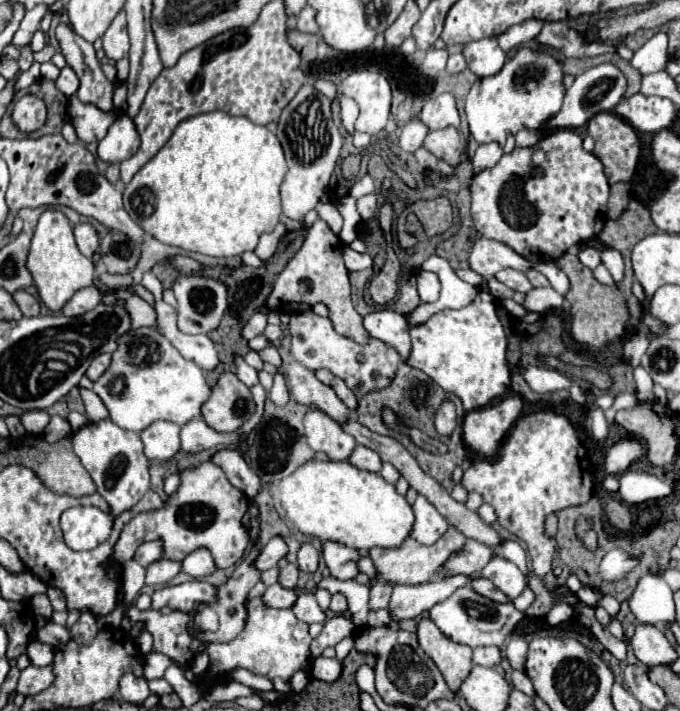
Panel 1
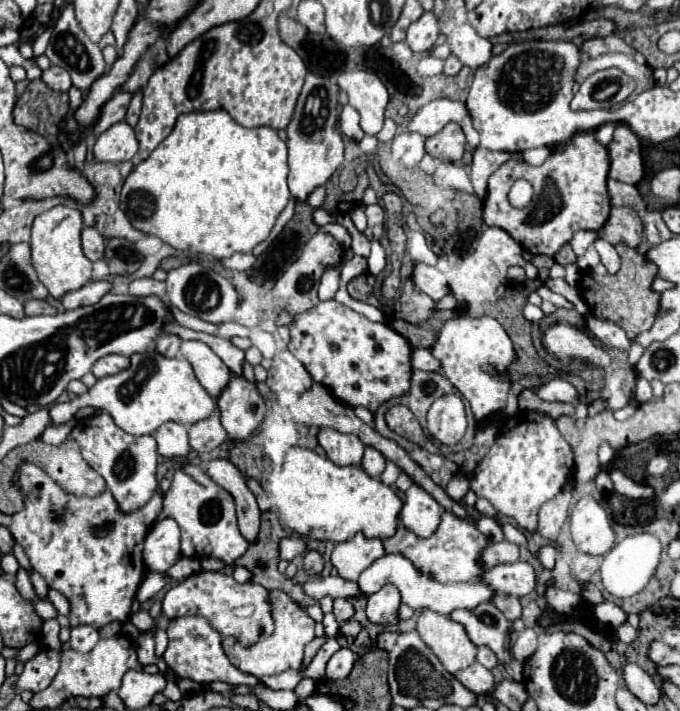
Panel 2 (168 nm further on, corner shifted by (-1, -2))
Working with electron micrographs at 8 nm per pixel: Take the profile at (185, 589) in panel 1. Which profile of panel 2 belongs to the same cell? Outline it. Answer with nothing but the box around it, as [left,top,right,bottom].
[163,571,273,645]

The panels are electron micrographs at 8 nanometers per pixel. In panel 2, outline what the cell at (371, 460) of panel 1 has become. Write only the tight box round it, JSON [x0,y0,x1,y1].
[361,447,385,477]

